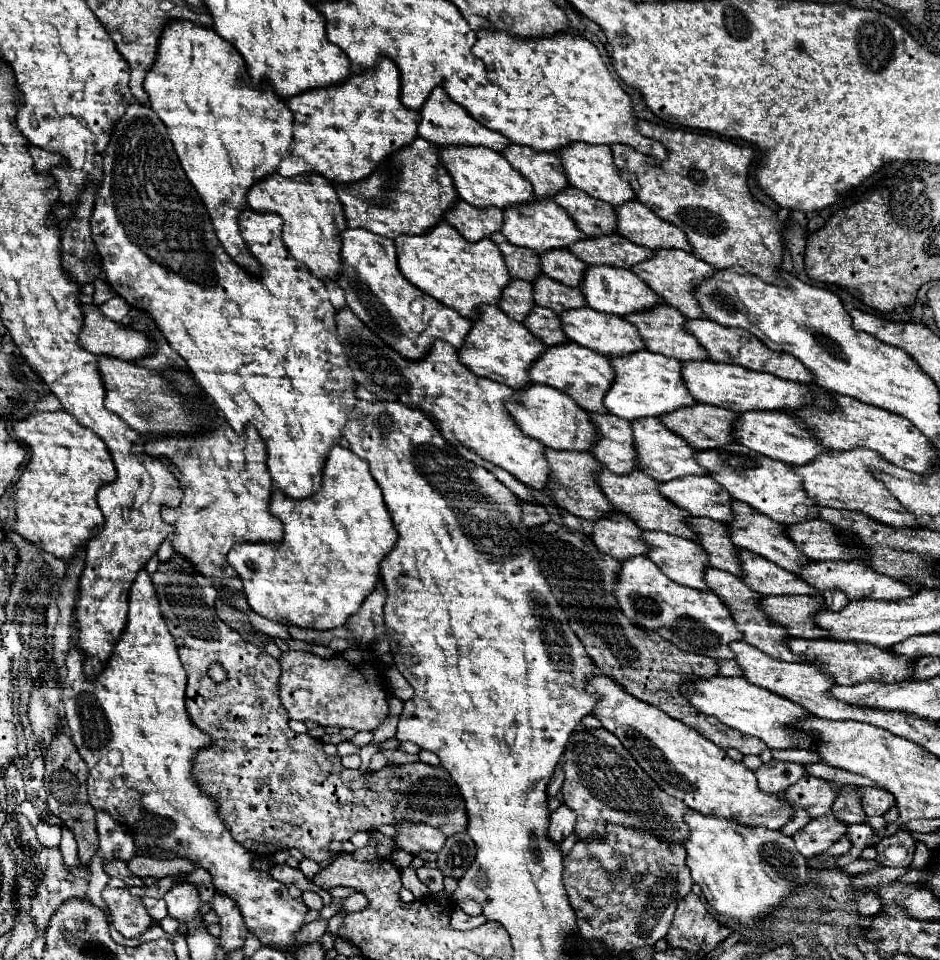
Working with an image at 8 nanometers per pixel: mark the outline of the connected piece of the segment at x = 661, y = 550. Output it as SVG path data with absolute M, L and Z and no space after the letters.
M641 531L641 541L647 545L647 557L675 583L687 585L687 587L695 587L695 589L703 589L707 591L707 585L703 581L703 571L707 569L707 557L703 553L703 549L691 541L691 539L683 539L683 537L675 537L675 535L667 535L663 531Z

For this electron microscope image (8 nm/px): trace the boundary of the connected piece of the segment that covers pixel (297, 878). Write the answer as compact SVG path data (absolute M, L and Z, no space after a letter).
M277 864L271 868L270 873L274 879L282 882L286 886L295 885L301 891L311 890L316 892L321 896L324 905L329 905L332 901L329 893L316 886L312 881L309 881L299 868L292 868L287 864L283 864L282 867L282 864Z

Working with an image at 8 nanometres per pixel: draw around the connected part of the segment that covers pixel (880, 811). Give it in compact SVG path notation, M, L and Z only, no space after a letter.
M855 787L861 795L861 807L865 815L885 815L891 807L895 807L895 797L879 787Z

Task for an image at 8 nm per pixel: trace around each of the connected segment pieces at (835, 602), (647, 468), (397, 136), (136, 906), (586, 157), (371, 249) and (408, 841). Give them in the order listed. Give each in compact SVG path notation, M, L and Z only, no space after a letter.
M827 591L827 593L825 593L825 607L827 607L829 611L839 613L841 609L847 607L847 603L849 603L849 599L847 599L841 591Z
M645 417L643 421L631 421L631 431L633 431L633 447L635 447L635 463L637 469L647 473L649 477L657 481L671 481L677 477L687 477L687 475L705 475L707 471L693 459L695 449L685 443L681 437L671 433L657 417Z
M379 57L371 69L359 75L351 75L347 81L331 87L317 87L305 93L285 99L287 107L293 111L293 151L283 157L277 173L283 177L319 173L333 183L353 183L371 175L377 165L381 165L391 153L409 145L417 137L417 125L421 115L413 109L405 109L401 103L401 75L397 65L389 57Z
M113 889L111 895L105 891L105 901L111 909L111 923L115 929L127 937L139 937L151 927L151 917L147 917L147 909L143 909L143 903L139 897L133 897L127 893L127 889Z
M567 145L567 149L559 149L559 157L561 157L561 165L563 171L567 175L567 181L585 191L587 195L601 199L609 205L621 205L623 201L631 201L635 199L635 193L631 189L631 185L627 181L621 181L617 167L613 165L613 155L611 149L607 145Z
M345 229L341 235L341 273L337 285L345 291L351 311L377 333L389 347L407 359L421 359L435 339L461 347L471 329L471 319L461 317L447 305L411 285L397 269L395 243L367 229Z
M399 823L395 841L407 853L419 851L439 851L445 843L445 835L439 829L433 829L423 823Z

